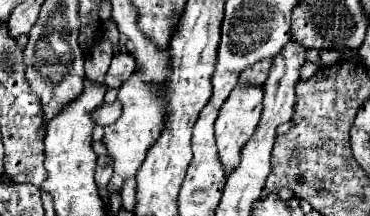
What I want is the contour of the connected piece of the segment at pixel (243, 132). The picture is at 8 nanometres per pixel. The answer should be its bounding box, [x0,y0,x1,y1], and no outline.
[215,83,263,171]

